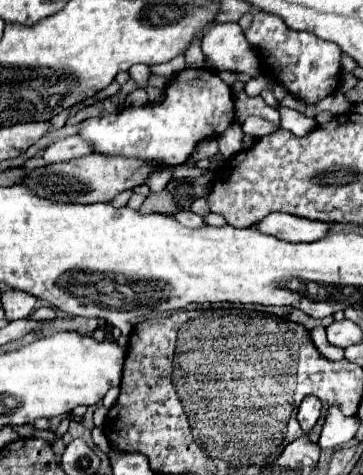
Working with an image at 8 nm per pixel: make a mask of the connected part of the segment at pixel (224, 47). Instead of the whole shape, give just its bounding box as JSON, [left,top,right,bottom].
[200,23,260,77]

